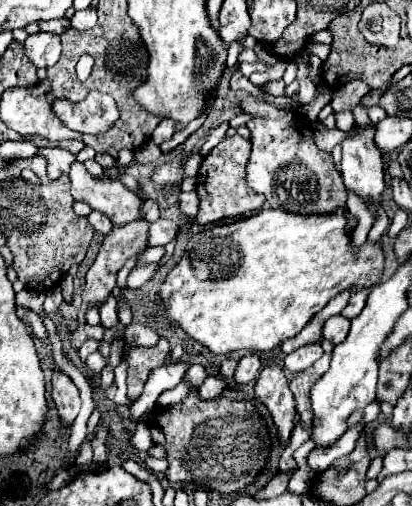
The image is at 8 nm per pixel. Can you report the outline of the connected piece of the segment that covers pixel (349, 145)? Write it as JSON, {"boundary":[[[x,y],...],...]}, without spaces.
{"boundary":[[[357,126],[351,130],[341,142],[343,158],[339,170],[349,190],[359,194],[363,200],[373,198],[379,202],[385,190],[385,174],[383,152],[375,146],[373,136],[373,126]]]}

